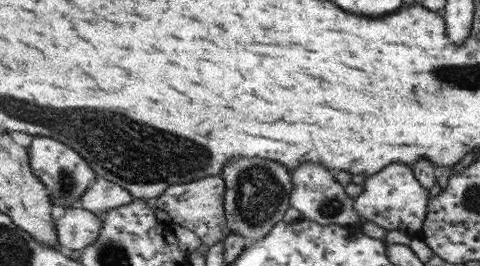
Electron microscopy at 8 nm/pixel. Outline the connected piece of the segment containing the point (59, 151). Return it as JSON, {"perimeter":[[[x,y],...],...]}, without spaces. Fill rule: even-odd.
{"perimeter":[[[35,135],[28,148],[31,151],[31,165],[34,173],[45,184],[51,194],[53,205],[61,207],[78,207],[81,196],[96,181],[96,172],[93,171],[88,161],[83,158],[80,152],[69,147],[68,144],[61,143],[60,140],[53,139],[52,136]]]}

